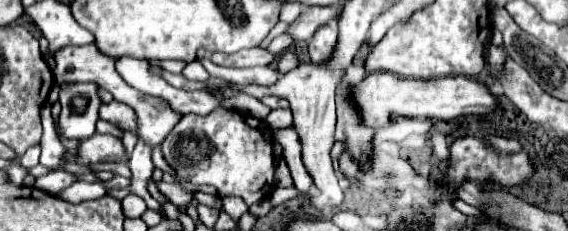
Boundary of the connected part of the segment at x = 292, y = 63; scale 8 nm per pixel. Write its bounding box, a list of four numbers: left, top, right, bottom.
[276,51,298,75]

